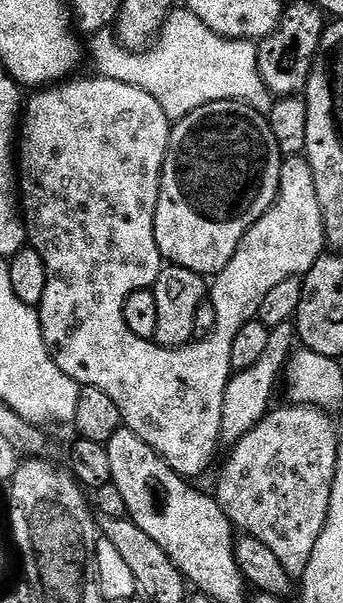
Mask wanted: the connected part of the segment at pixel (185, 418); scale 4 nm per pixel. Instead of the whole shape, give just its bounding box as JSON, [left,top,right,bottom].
[18,77,326,477]

